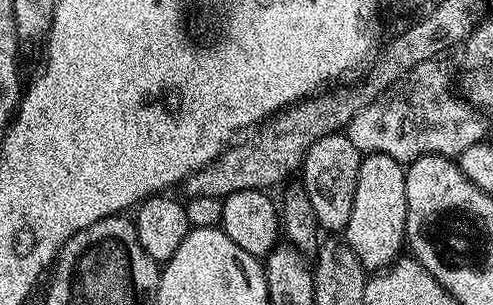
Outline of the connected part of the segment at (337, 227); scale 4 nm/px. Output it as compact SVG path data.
M344 133L327 135L314 141L306 153L302 164L302 186L306 197L310 197L310 205L314 205L316 221L325 232L340 233L348 226L350 212L354 210L354 189L358 185L361 158L361 151Z

